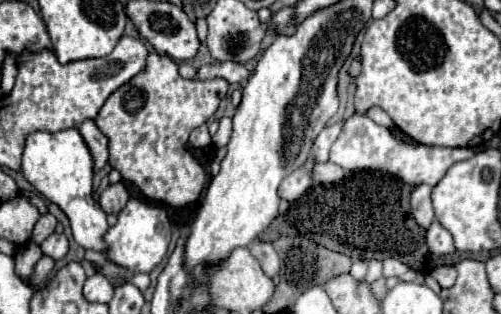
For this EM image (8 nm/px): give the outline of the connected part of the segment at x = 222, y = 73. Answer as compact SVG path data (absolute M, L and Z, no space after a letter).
M215 63L215 65L205 65L197 71L197 79L215 79L215 77L223 77L229 83L245 83L249 78L249 71L247 67L239 65L239 63Z

